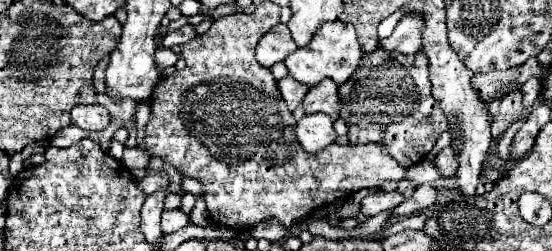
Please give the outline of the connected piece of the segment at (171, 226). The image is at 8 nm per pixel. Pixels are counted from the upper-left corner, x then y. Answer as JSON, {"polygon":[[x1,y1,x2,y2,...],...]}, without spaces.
{"polygon":[[163,210,163,216,161,216,161,230,165,234,171,234,171,232,177,232,181,228,185,228,189,224,189,216,181,210]]}

